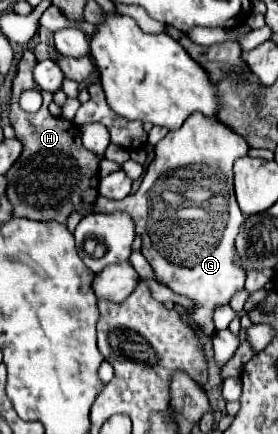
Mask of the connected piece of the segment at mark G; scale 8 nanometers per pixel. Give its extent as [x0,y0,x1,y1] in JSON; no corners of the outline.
[98,114,248,336]

